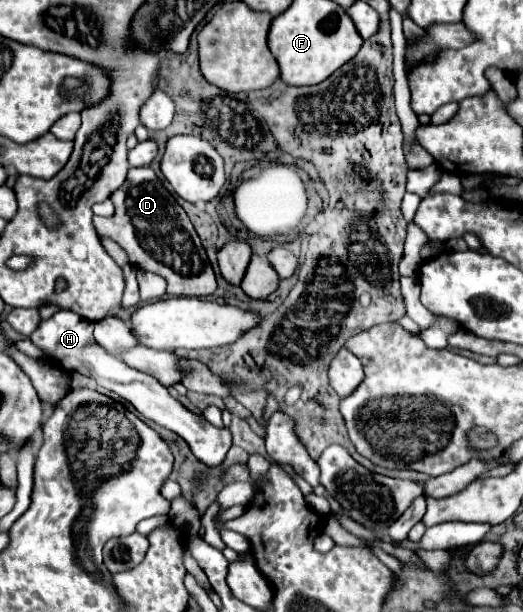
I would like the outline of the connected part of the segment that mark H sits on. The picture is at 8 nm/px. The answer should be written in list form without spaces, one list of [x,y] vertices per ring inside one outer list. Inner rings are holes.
[[[57,311],[51,319],[43,319],[39,329],[33,331],[33,335],[29,339],[37,347],[41,347],[41,351],[45,351],[65,371],[77,371],[85,377],[95,379],[97,385],[101,385],[101,387],[117,393],[125,401],[129,401],[143,417],[155,421],[157,425],[171,429],[173,433],[183,437],[189,443],[195,457],[199,457],[205,465],[209,465],[209,467],[221,465],[221,461],[233,441],[229,427],[221,427],[221,429],[213,427],[203,415],[193,413],[191,409],[181,405],[177,399],[173,399],[171,393],[161,383],[157,383],[157,379],[153,379],[151,375],[145,375],[133,367],[127,367],[125,363],[121,363],[121,359],[107,353],[93,339],[93,323],[91,321],[75,315],[73,311]]]

